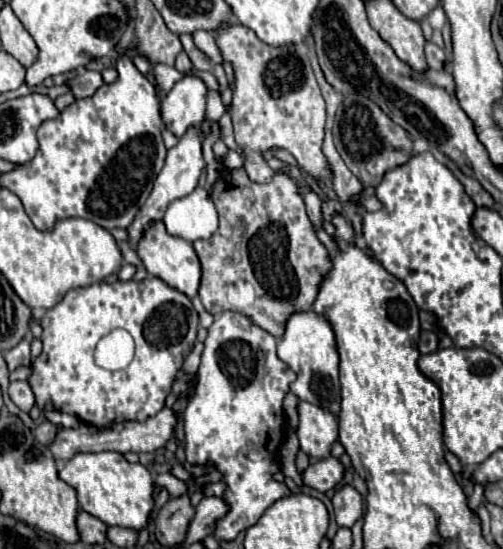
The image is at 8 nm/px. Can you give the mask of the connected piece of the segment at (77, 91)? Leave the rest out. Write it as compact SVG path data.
M85 69L85 71L79 71L77 77L67 79L65 83L69 85L71 93L77 99L83 99L83 97L91 97L91 93L95 93L95 89L99 89L99 85L103 85L103 79L101 79L101 73Z

